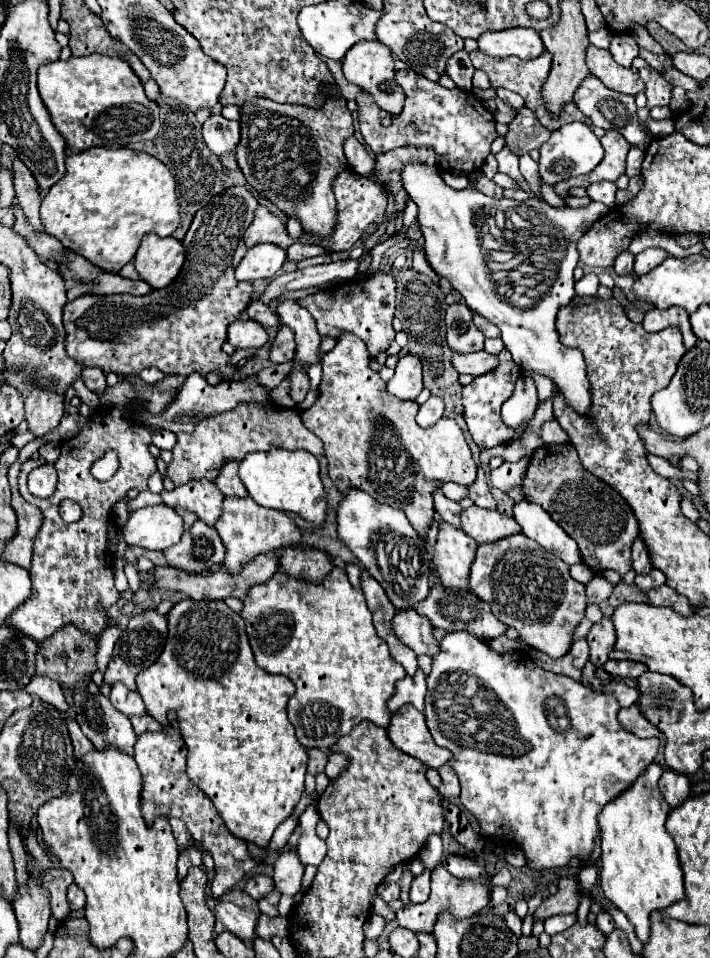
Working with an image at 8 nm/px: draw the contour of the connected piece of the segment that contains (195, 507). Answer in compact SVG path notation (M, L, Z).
M192 480L174 490L164 490L162 500L170 508L186 508L196 514L198 520L208 522L208 526L216 526L216 520L222 512L224 494L210 480Z

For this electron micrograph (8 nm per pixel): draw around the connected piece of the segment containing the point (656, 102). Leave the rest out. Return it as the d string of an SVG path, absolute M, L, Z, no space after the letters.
M641 68L638 74L644 84L646 84L646 96L648 96L648 104L646 108L654 108L654 106L668 106L670 104L670 92L672 92L672 84L666 82L662 78L660 72L652 72L648 68Z

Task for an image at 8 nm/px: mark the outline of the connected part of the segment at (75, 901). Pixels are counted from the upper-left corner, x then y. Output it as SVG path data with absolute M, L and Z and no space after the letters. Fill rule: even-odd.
M70 884L68 888L68 902L70 902L70 910L82 910L86 904L86 896L76 884Z

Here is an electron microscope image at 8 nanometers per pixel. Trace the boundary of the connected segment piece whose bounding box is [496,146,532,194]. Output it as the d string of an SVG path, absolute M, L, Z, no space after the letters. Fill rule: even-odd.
M504 146L504 150L496 154L496 160L498 160L500 172L506 172L510 178L516 178L516 182L522 184L522 190L526 190L528 194L532 194L530 188L528 188L528 184L526 184L524 178L522 178L522 174L519 170L519 157L516 156L516 154L512 154L512 152Z

